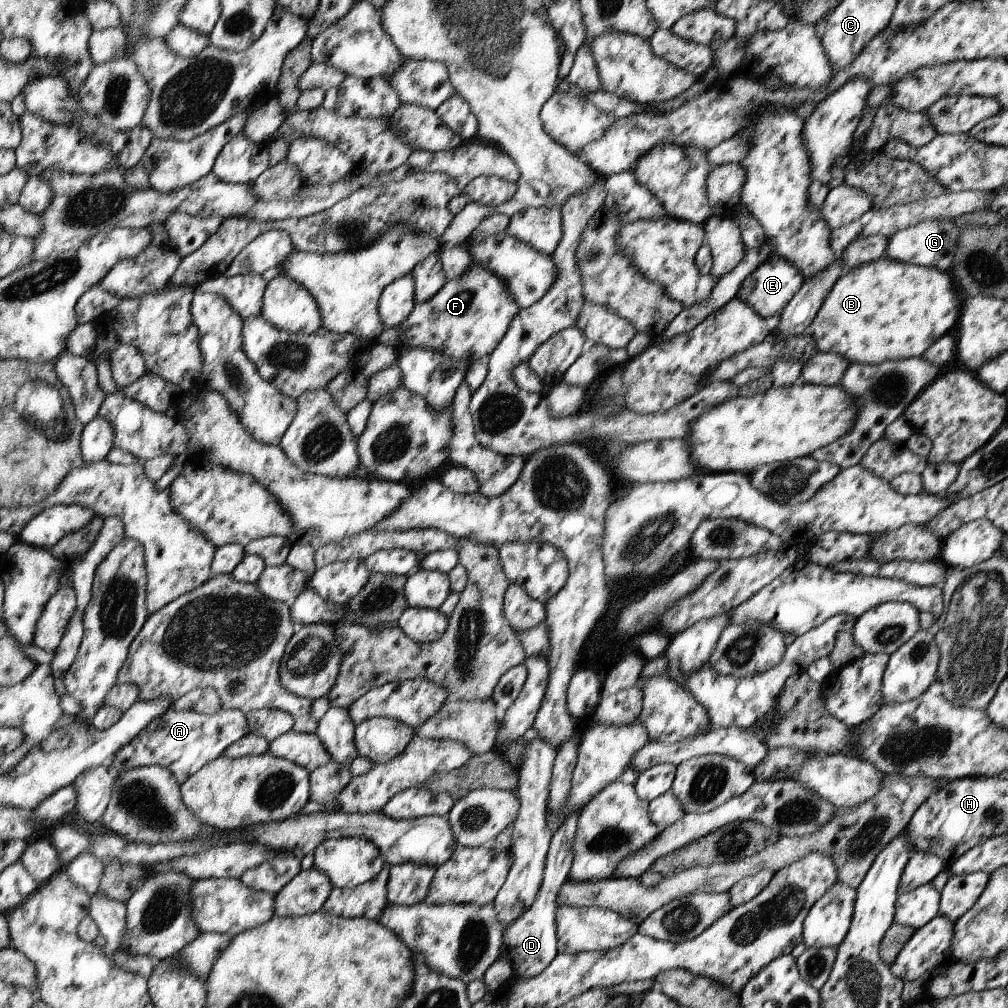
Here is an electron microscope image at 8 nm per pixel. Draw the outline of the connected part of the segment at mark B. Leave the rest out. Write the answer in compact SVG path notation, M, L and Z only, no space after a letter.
M884 256L845 271L825 296L808 331L815 340L818 352L841 354L850 363L875 365L888 359L922 357L939 338L954 330L963 302L964 295L959 292L950 271L903 263Z

